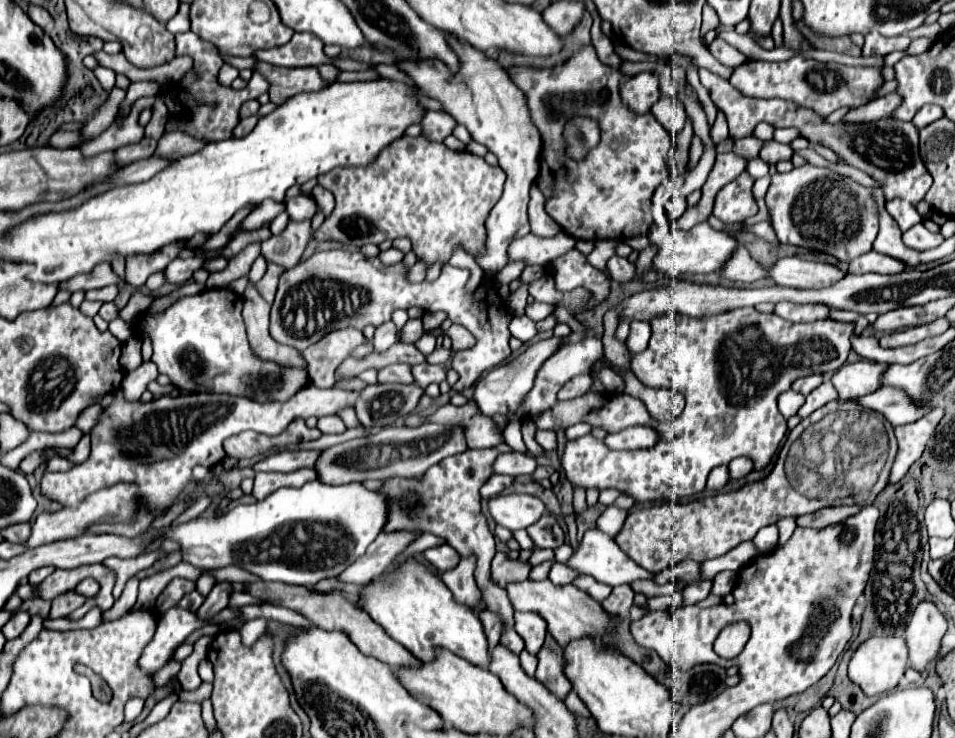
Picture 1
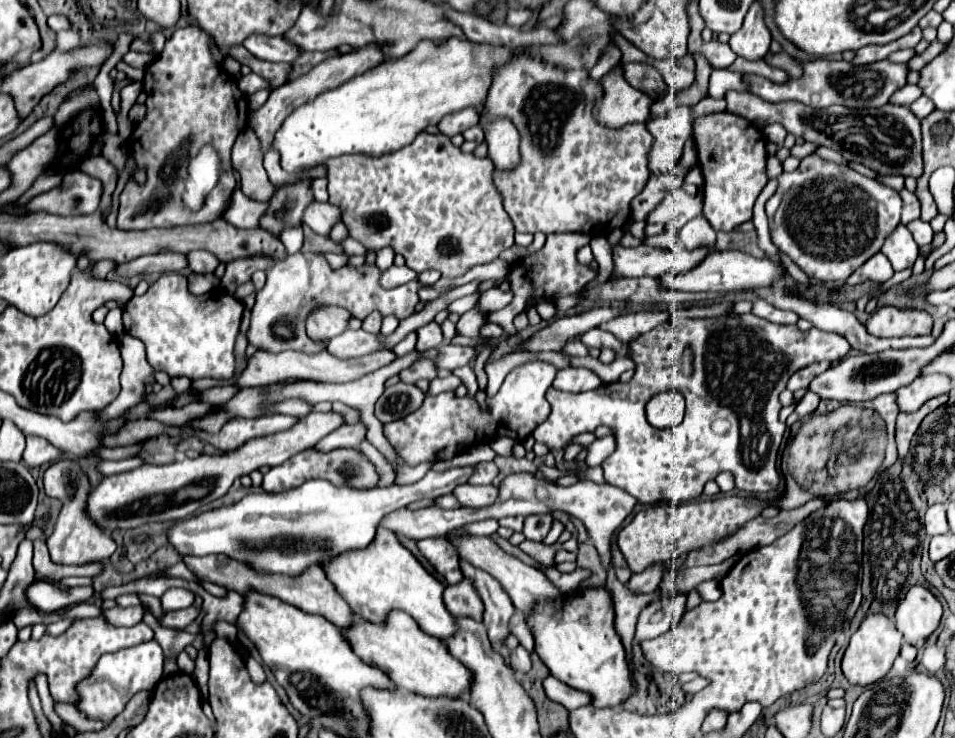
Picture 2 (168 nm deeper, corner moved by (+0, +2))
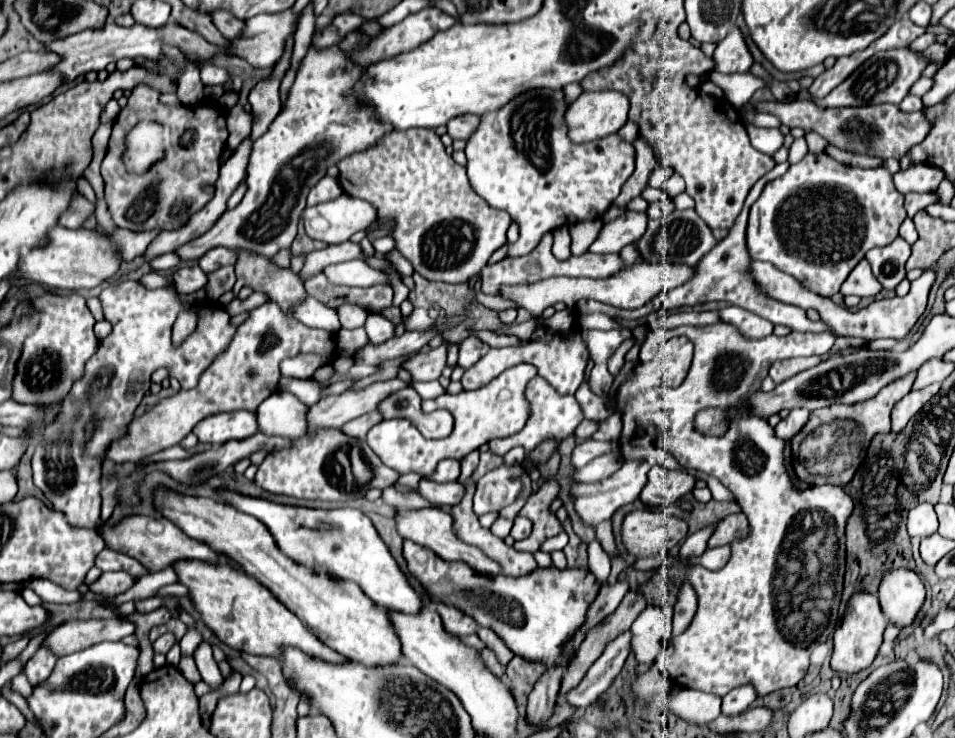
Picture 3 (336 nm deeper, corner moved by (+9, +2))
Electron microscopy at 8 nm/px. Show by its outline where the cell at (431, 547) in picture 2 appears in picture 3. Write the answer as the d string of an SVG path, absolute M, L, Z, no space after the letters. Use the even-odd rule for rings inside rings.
M404 540L404 558L410 574L420 582L434 604L452 604L474 618L478 626L494 630L514 654L544 662L546 666L570 664L574 654L562 654L560 646L584 624L588 606L600 590L600 582L590 572L558 570L554 566L538 568L534 574L524 574L522 578L506 574L482 578L482 574L474 574L470 566L462 566L462 562L442 562L438 554L410 540Z

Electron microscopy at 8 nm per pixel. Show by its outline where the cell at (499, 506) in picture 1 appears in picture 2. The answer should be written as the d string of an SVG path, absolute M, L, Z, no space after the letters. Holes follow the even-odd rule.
M463 484L463 486L457 486L453 490L453 494L457 496L457 500L463 506L487 508L487 506L497 502L499 488L497 486L471 486L471 484Z

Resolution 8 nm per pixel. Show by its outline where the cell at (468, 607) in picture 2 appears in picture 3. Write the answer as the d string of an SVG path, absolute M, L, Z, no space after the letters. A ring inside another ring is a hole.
M438 604L436 612L440 614L442 624L446 626L446 630L450 630L450 634L458 634L458 638L474 634L478 630L478 624L472 618L468 618L466 614L462 614L460 610L456 610L454 606Z

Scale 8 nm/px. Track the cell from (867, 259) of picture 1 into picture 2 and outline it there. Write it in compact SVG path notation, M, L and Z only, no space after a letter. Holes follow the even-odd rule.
M877 252L863 266L859 266L859 270L855 270L855 274L851 274L851 278L847 278L847 284L859 284L865 280L887 282L889 278L893 278L893 274L895 274L895 270L893 270L891 262L887 262L887 258L881 252Z

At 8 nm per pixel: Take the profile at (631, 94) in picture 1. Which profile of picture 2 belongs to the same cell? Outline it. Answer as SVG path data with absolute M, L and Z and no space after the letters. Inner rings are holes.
M615 66L603 78L603 98L595 108L599 122L605 126L625 126L631 122L647 122L653 100L633 88Z

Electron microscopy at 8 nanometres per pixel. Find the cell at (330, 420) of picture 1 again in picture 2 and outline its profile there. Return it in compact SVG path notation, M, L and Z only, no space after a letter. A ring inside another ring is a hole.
M335 402L335 404L333 404L333 410L335 410L337 414L343 416L345 424L355 424L355 422L359 422L359 414L357 414L357 410L350 408L349 406L343 406L341 402Z

